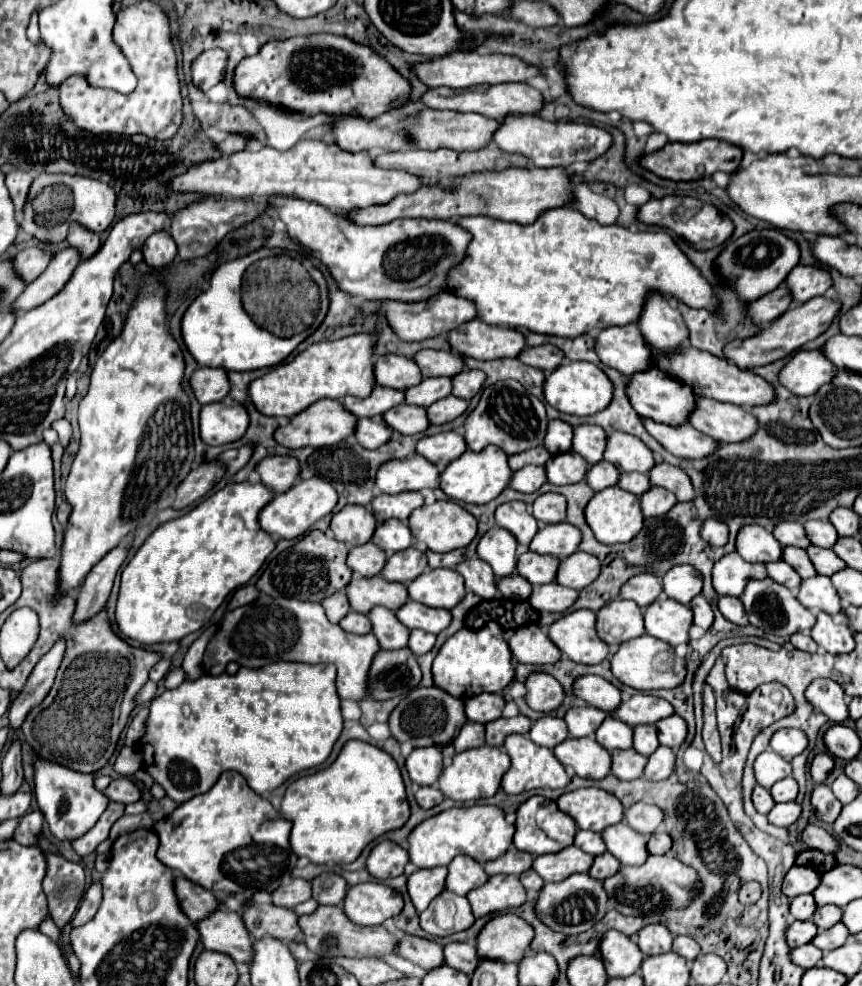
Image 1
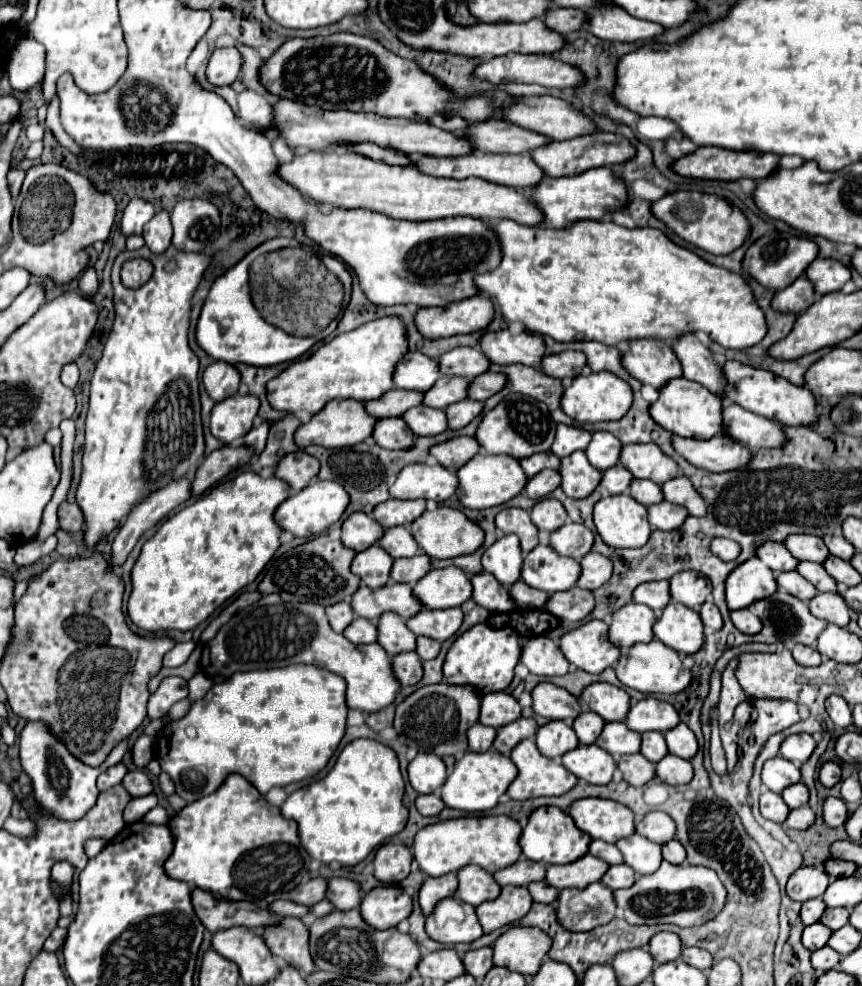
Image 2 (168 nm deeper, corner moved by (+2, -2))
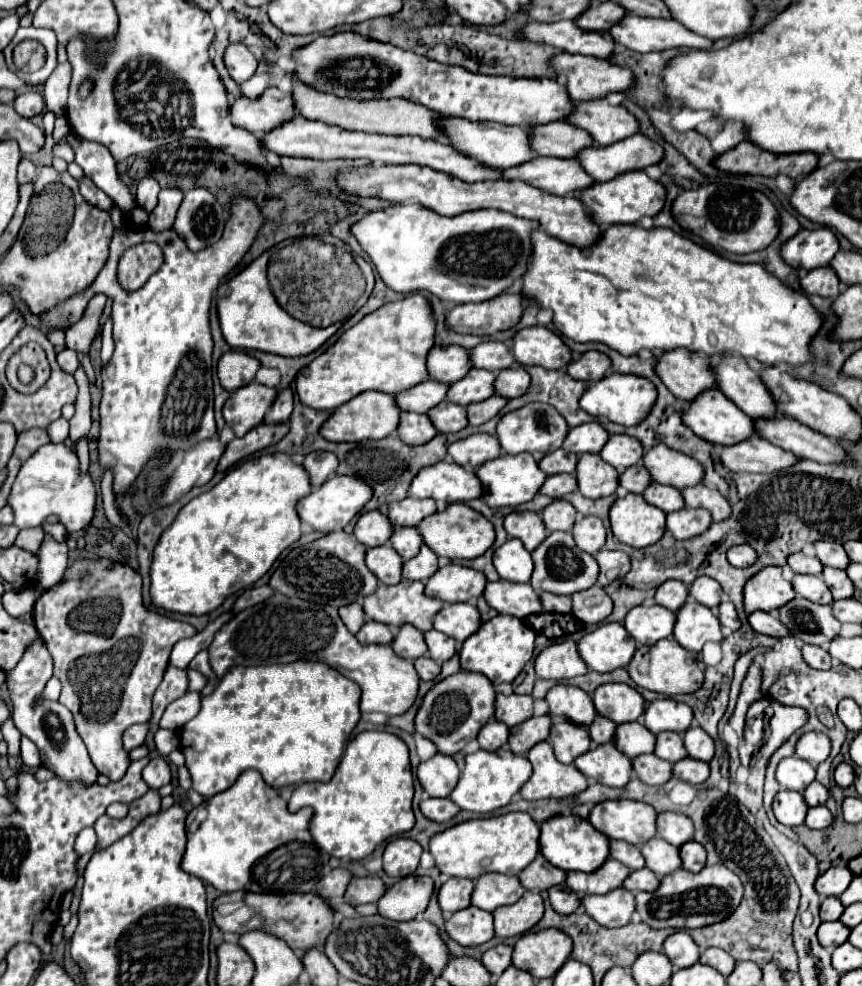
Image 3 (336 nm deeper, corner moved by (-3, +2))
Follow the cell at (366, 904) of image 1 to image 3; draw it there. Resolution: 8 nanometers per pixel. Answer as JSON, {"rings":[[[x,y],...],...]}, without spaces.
{"rings":[[[404,877],[394,883],[378,901],[382,917],[392,921],[410,921],[424,913],[434,893],[434,879],[430,877]]]}

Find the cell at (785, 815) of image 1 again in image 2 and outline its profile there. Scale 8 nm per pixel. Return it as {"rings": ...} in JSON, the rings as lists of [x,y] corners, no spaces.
{"rings":[[[803,805],[799,809],[791,809],[787,819],[785,819],[785,825],[791,827],[791,829],[807,829],[815,819],[815,813],[811,807]]]}

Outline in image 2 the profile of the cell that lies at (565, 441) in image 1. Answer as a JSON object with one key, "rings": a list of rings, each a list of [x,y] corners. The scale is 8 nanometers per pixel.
{"rings":[[[559,423],[559,425],[557,425],[555,441],[553,441],[553,445],[551,445],[551,451],[553,451],[559,459],[563,459],[563,457],[571,455],[571,453],[577,451],[577,449],[583,451],[583,449],[589,445],[589,441],[591,441],[591,433],[589,433],[589,431],[577,429],[577,427],[573,427],[573,425],[563,425],[563,423]]]}

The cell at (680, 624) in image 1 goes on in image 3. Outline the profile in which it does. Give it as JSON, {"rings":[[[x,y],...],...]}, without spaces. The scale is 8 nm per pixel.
{"rings":[[[692,597],[682,605],[676,615],[678,621],[674,627],[674,637],[684,649],[700,653],[706,641],[720,643],[724,639],[720,621],[714,611],[700,605],[698,601],[692,601]]]}

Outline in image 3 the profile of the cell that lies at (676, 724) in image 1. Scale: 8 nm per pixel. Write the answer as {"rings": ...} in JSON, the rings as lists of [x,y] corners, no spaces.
{"rings":[[[692,727],[688,729],[688,733],[684,733],[684,747],[688,747],[690,757],[700,759],[700,761],[712,761],[714,757],[714,739],[700,727]]]}

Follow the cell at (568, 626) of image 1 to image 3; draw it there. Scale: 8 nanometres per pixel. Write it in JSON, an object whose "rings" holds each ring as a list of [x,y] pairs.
{"rings":[[[602,623],[596,631],[580,639],[578,653],[590,669],[608,673],[630,663],[636,653],[636,641],[630,637],[624,625]]]}

